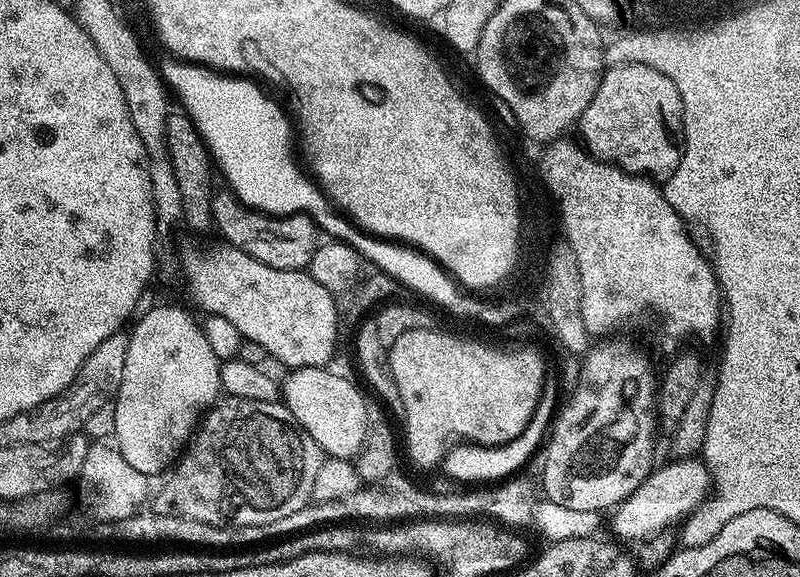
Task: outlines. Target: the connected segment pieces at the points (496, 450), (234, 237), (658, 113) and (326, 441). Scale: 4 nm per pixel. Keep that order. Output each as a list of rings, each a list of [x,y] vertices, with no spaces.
[[[547,377],[544,381],[543,392],[540,395],[538,406],[535,407],[535,412],[531,416],[530,422],[526,428],[518,436],[508,443],[497,445],[477,445],[467,442],[460,442],[453,445],[447,455],[444,456],[444,461],[441,464],[441,471],[452,480],[464,482],[466,486],[475,484],[492,484],[509,479],[515,475],[537,450],[539,444],[545,439],[549,424],[555,415],[558,403],[556,404],[556,396],[559,397],[559,385],[555,377]]]
[[[217,191],[212,197],[212,223],[231,247],[250,254],[250,258],[258,258],[258,262],[266,262],[266,266],[274,266],[274,270],[298,272],[309,267],[318,245],[318,229],[311,216],[302,212],[292,216],[269,216],[267,212],[257,212],[241,204],[235,192],[223,191]]]
[[[623,64],[605,71],[594,98],[590,98],[590,106],[586,106],[586,110],[580,115],[578,136],[588,154],[599,153],[606,162],[615,164],[623,172],[631,172],[633,176],[664,182],[674,174],[674,170],[678,170],[685,128],[684,107],[678,86],[674,86],[674,82],[666,78],[666,74],[645,64]]]
[[[331,367],[322,368],[293,368],[287,373],[288,377],[282,380],[282,402],[294,414],[294,418],[308,431],[310,438],[320,448],[321,453],[336,456],[339,460],[351,461],[359,456],[368,437],[370,419],[368,408],[364,405],[364,396],[344,376],[331,372]]]

